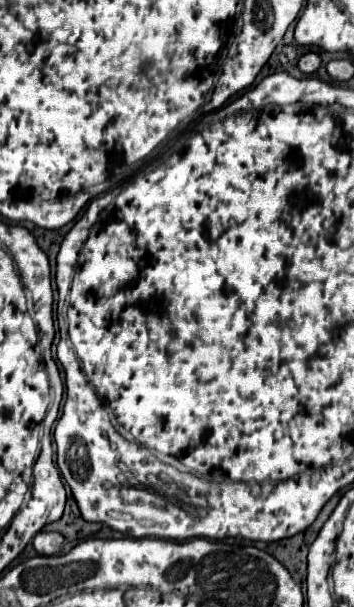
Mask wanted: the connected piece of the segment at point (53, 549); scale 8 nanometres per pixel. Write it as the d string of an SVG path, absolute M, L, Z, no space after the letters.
M41 531L35 535L33 539L33 547L39 555L55 555L61 551L63 547L63 535L61 533L49 533L49 531Z

